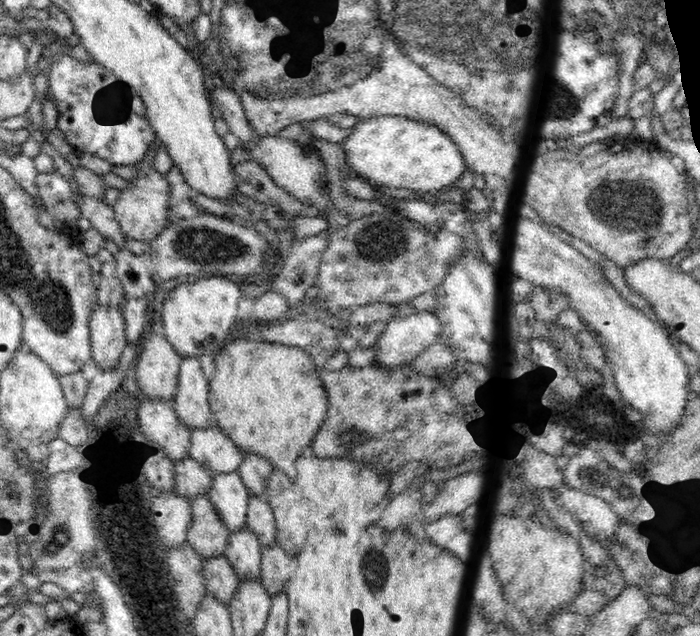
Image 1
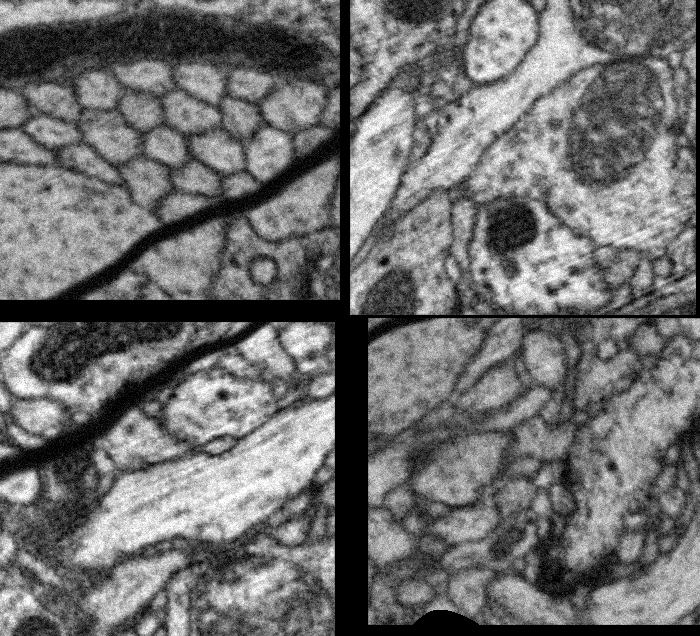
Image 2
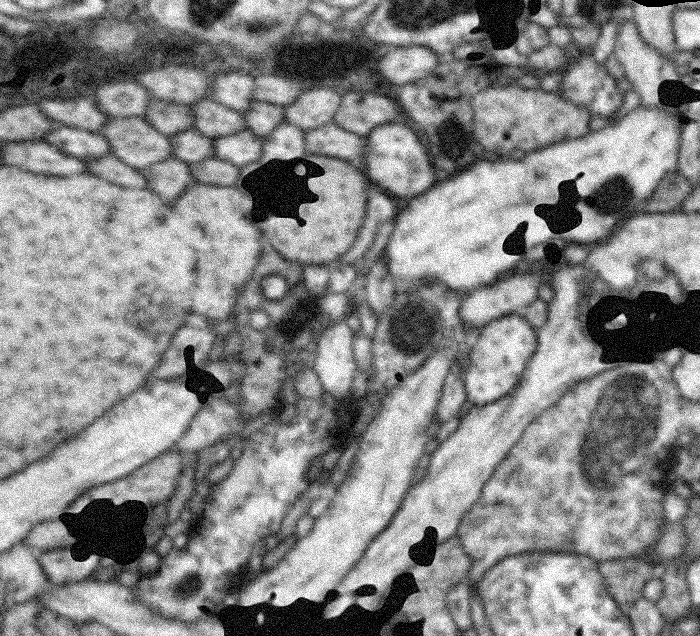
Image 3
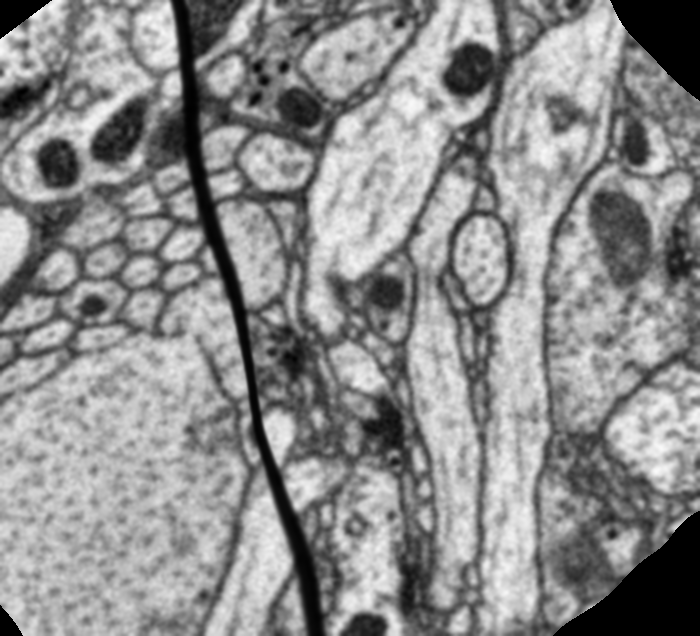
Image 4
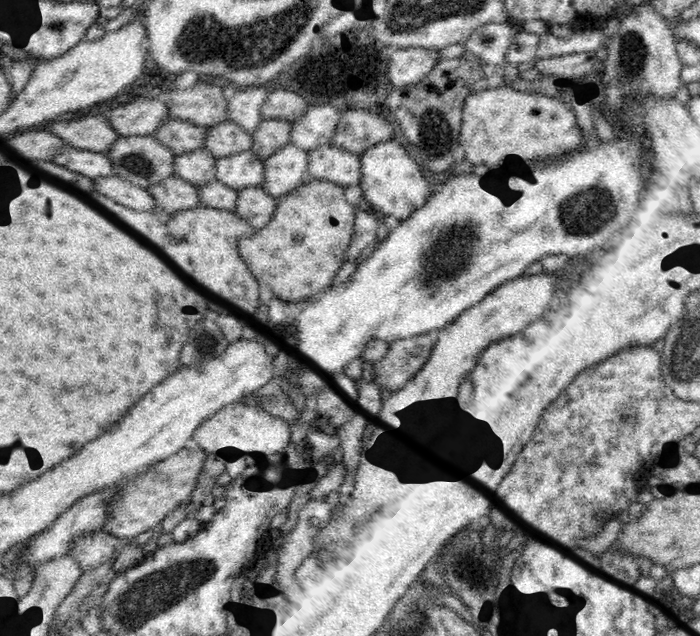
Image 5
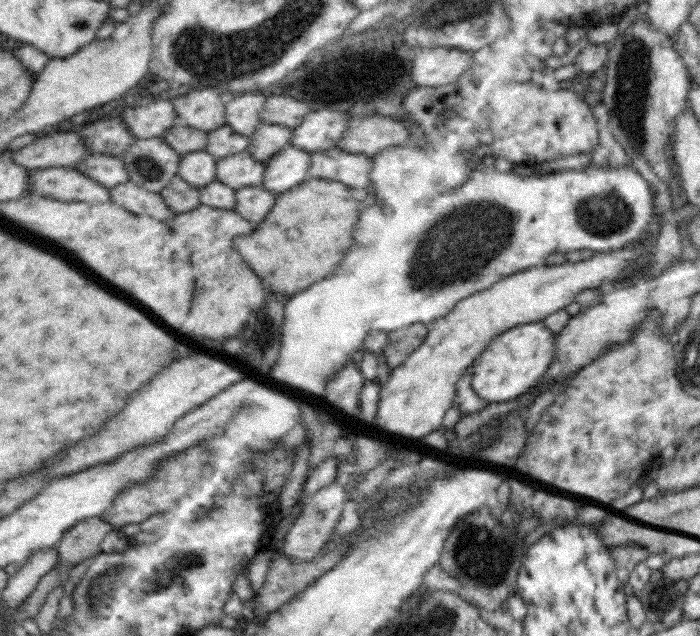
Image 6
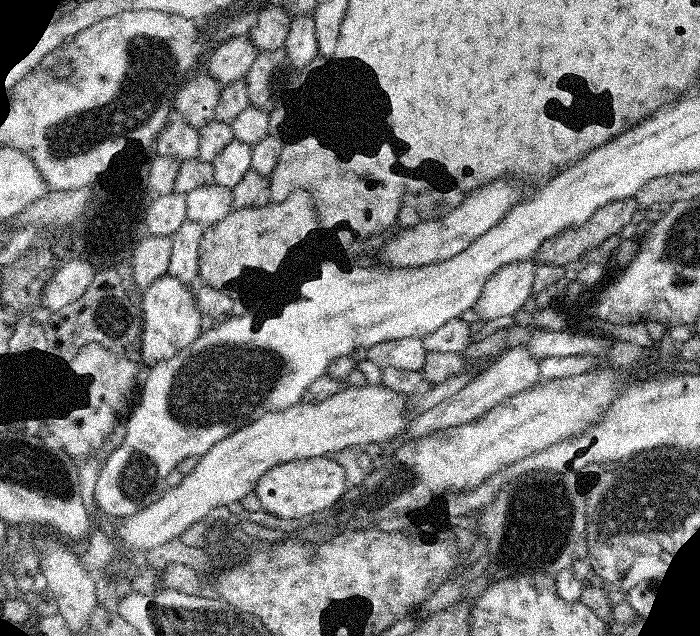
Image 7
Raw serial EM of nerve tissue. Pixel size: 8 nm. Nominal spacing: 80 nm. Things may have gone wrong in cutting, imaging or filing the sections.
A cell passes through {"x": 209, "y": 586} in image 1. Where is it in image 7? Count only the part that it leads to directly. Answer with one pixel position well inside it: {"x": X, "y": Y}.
{"x": 233, "y": 102}

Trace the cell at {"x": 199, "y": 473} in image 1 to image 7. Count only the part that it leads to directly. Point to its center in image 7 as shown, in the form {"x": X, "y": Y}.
{"x": 193, "y": 174}

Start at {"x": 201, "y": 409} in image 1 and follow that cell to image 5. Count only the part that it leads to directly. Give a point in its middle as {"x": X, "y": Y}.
{"x": 345, "y": 170}

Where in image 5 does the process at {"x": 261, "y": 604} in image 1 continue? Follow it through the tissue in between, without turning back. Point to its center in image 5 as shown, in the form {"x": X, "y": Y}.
{"x": 140, "y": 159}

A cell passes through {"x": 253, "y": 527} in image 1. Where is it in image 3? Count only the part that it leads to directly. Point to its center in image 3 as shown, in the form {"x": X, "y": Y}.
{"x": 214, "y": 172}

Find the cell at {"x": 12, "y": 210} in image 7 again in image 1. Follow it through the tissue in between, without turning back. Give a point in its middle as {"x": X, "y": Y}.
{"x": 32, "y": 402}

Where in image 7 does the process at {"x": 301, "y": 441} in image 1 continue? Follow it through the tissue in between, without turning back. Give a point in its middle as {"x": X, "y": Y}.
{"x": 246, "y": 250}

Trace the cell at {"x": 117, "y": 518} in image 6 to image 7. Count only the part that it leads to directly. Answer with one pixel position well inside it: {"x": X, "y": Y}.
{"x": 563, "y": 249}

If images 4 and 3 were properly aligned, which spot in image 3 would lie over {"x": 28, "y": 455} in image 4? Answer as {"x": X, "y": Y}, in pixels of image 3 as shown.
{"x": 1, "y": 226}

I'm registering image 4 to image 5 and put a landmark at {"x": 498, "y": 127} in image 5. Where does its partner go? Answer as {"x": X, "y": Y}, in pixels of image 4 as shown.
{"x": 342, "y": 59}

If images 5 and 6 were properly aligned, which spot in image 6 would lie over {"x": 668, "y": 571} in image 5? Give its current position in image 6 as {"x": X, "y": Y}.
{"x": 668, "y": 561}

